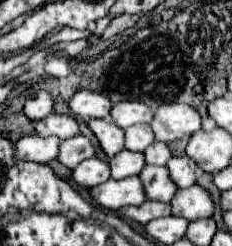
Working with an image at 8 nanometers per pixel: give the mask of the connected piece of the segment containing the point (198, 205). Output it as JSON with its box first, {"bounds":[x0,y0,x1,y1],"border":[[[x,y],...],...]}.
{"bounds":[171,184,215,220],"border":[[[193,184],[185,190],[179,190],[173,196],[171,206],[173,206],[173,216],[183,216],[187,220],[211,218],[213,210],[215,210],[211,194],[199,184]]]}

